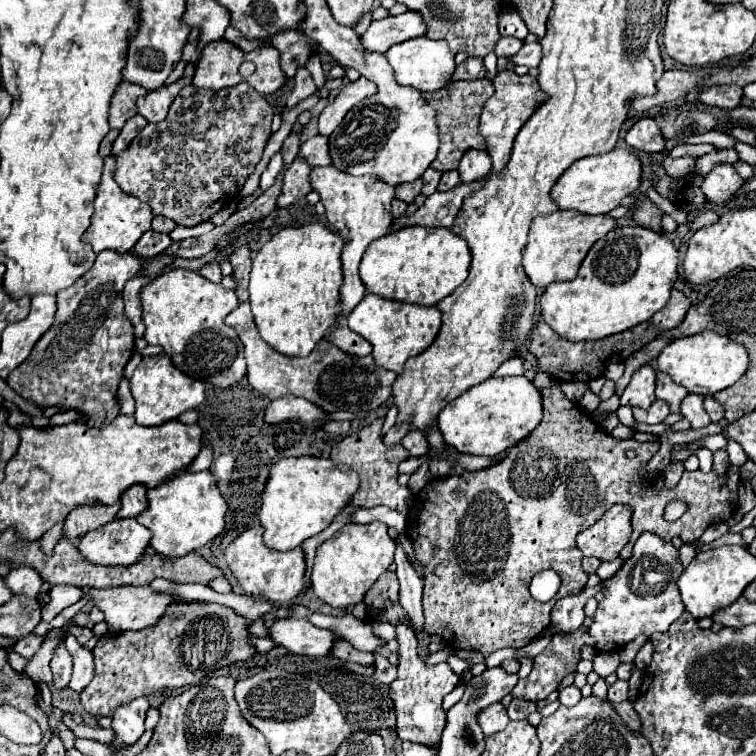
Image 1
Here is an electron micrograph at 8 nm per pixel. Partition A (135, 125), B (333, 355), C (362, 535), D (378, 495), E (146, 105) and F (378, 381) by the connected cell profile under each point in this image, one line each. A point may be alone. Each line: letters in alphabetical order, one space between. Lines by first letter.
A
B F
C
D
E

